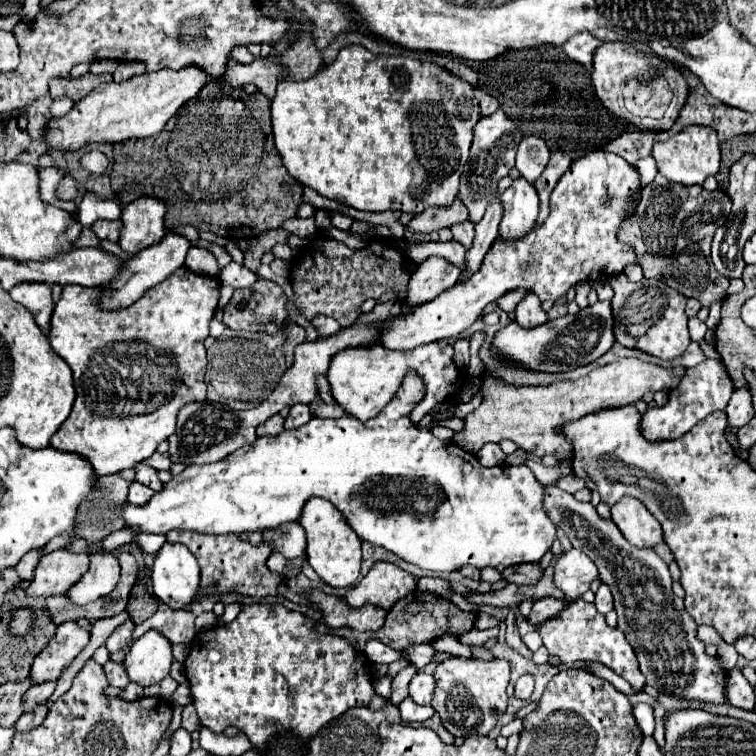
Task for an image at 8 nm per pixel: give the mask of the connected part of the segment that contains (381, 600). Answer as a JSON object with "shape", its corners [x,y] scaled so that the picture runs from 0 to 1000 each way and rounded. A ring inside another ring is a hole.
{"shape":[[[496,742],[475,774],[459,782],[456,795],[464,803],[483,798],[517,806],[528,792],[549,782],[549,763],[515,742]]]}

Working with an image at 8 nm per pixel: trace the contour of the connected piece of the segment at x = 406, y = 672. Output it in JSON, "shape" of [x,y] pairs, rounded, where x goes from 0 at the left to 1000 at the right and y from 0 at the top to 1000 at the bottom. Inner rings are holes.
{"shape":[[[541,880],[541,882],[536,882],[536,885],[520,898],[520,911],[517,911],[517,925],[515,925],[520,933],[528,933],[528,930],[541,919],[541,903],[544,903],[544,898],[546,898],[549,890],[552,890],[549,880]]]}

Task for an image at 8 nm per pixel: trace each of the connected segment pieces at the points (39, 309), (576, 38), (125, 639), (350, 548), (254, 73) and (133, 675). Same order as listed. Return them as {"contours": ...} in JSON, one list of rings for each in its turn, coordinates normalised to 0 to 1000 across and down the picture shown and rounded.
{"contours":[[[[30,374],[28,380],[17,380],[12,385],[17,398],[28,401],[49,425],[49,430],[62,438],[65,435],[65,422],[70,414],[70,393],[67,393],[67,380],[60,374]]],[[[771,41],[771,44],[766,44],[766,46],[758,46],[758,52],[750,52],[750,54],[745,57],[745,67],[747,67],[755,78],[761,78],[761,81],[766,81],[769,86],[774,86],[776,91],[782,91],[784,67],[787,67],[792,60],[795,60],[795,54],[792,54],[790,49],[784,49],[784,46],[779,46],[776,41]]],[[[168,819],[165,824],[160,824],[160,827],[147,837],[147,843],[142,845],[142,858],[144,858],[147,864],[160,861],[160,858],[173,848],[176,832],[179,832],[179,824],[176,824],[173,819]]],[[[425,657],[409,660],[409,665],[403,665],[403,671],[401,671],[396,692],[401,694],[401,700],[406,705],[406,729],[403,731],[406,731],[409,747],[417,753],[417,758],[438,776],[470,774],[475,755],[478,755],[478,713],[472,710],[467,697],[462,697],[462,692],[456,692],[456,684],[451,681],[451,676],[446,676],[446,671],[438,671],[438,665]]],[[[311,78],[303,81],[303,89],[295,99],[295,110],[313,118],[313,115],[324,115],[324,112],[337,112],[348,126],[353,126],[356,131],[361,131],[364,126],[364,115],[372,107],[372,99],[377,94],[372,94],[372,78],[337,78],[332,83],[313,83]]],[[[197,832],[192,840],[179,845],[163,880],[173,901],[194,909],[216,901],[224,893],[226,874],[226,848],[210,835]]]]}

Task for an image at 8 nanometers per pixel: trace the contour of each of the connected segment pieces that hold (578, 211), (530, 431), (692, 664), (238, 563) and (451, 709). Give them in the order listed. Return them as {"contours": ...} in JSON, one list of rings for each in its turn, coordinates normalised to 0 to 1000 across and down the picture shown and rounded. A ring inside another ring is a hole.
{"contours":[[[[782,200],[782,205],[761,210],[729,255],[729,282],[718,298],[708,298],[687,319],[668,319],[657,313],[652,327],[642,337],[636,356],[623,369],[618,369],[615,374],[604,374],[602,380],[586,385],[581,393],[575,393],[567,401],[552,403],[546,414],[541,414],[538,419],[528,419],[512,427],[509,440],[504,443],[504,456],[512,462],[541,464],[562,454],[583,451],[589,446],[604,446],[639,414],[642,403],[652,401],[665,388],[684,380],[708,385],[716,398],[724,396],[737,398],[747,393],[750,385],[763,374],[816,366],[819,361],[824,361],[824,356],[832,348],[843,348],[843,335],[837,335],[837,327],[832,321],[821,321],[816,316],[816,306],[832,287],[837,287],[845,261],[848,261],[848,237],[843,231],[843,224],[832,218],[827,210],[821,210],[819,205],[803,200]]],[[[819,475],[798,485],[784,488],[763,504],[737,504],[729,509],[697,509],[681,512],[663,499],[639,499],[639,533],[615,552],[615,573],[602,575],[602,586],[615,597],[634,597],[642,586],[660,586],[663,581],[676,581],[687,594],[697,599],[721,604],[738,603],[738,612],[757,602],[757,586],[737,575],[737,565],[750,557],[769,554],[776,546],[824,538],[845,530],[853,520],[888,517],[906,499],[906,485],[872,485],[853,480],[848,475]]],[[[721,642],[718,647],[718,671],[726,687],[747,702],[761,726],[774,729],[790,745],[795,769],[808,776],[819,813],[816,829],[837,856],[856,906],[896,925],[959,933],[962,888],[954,882],[951,869],[935,866],[933,853],[922,845],[922,824],[906,808],[903,792],[888,782],[890,769],[882,745],[864,726],[832,721],[821,702],[816,702],[816,694],[808,687],[792,684],[782,665],[769,665],[734,642]]],[[[224,702],[221,716],[247,721],[250,729],[261,737],[263,750],[266,750],[266,776],[274,779],[274,787],[316,782],[332,790],[353,790],[353,787],[366,787],[366,774],[377,769],[374,761],[358,758],[351,747],[353,737],[358,734],[358,724],[353,718],[335,724],[332,718],[319,716],[308,705],[271,708],[271,705],[258,705],[258,702]]],[[[597,869],[578,880],[575,901],[578,911],[570,933],[583,946],[589,964],[602,975],[644,972],[671,938],[668,911],[673,906],[673,874],[668,872],[639,874]]]]}

